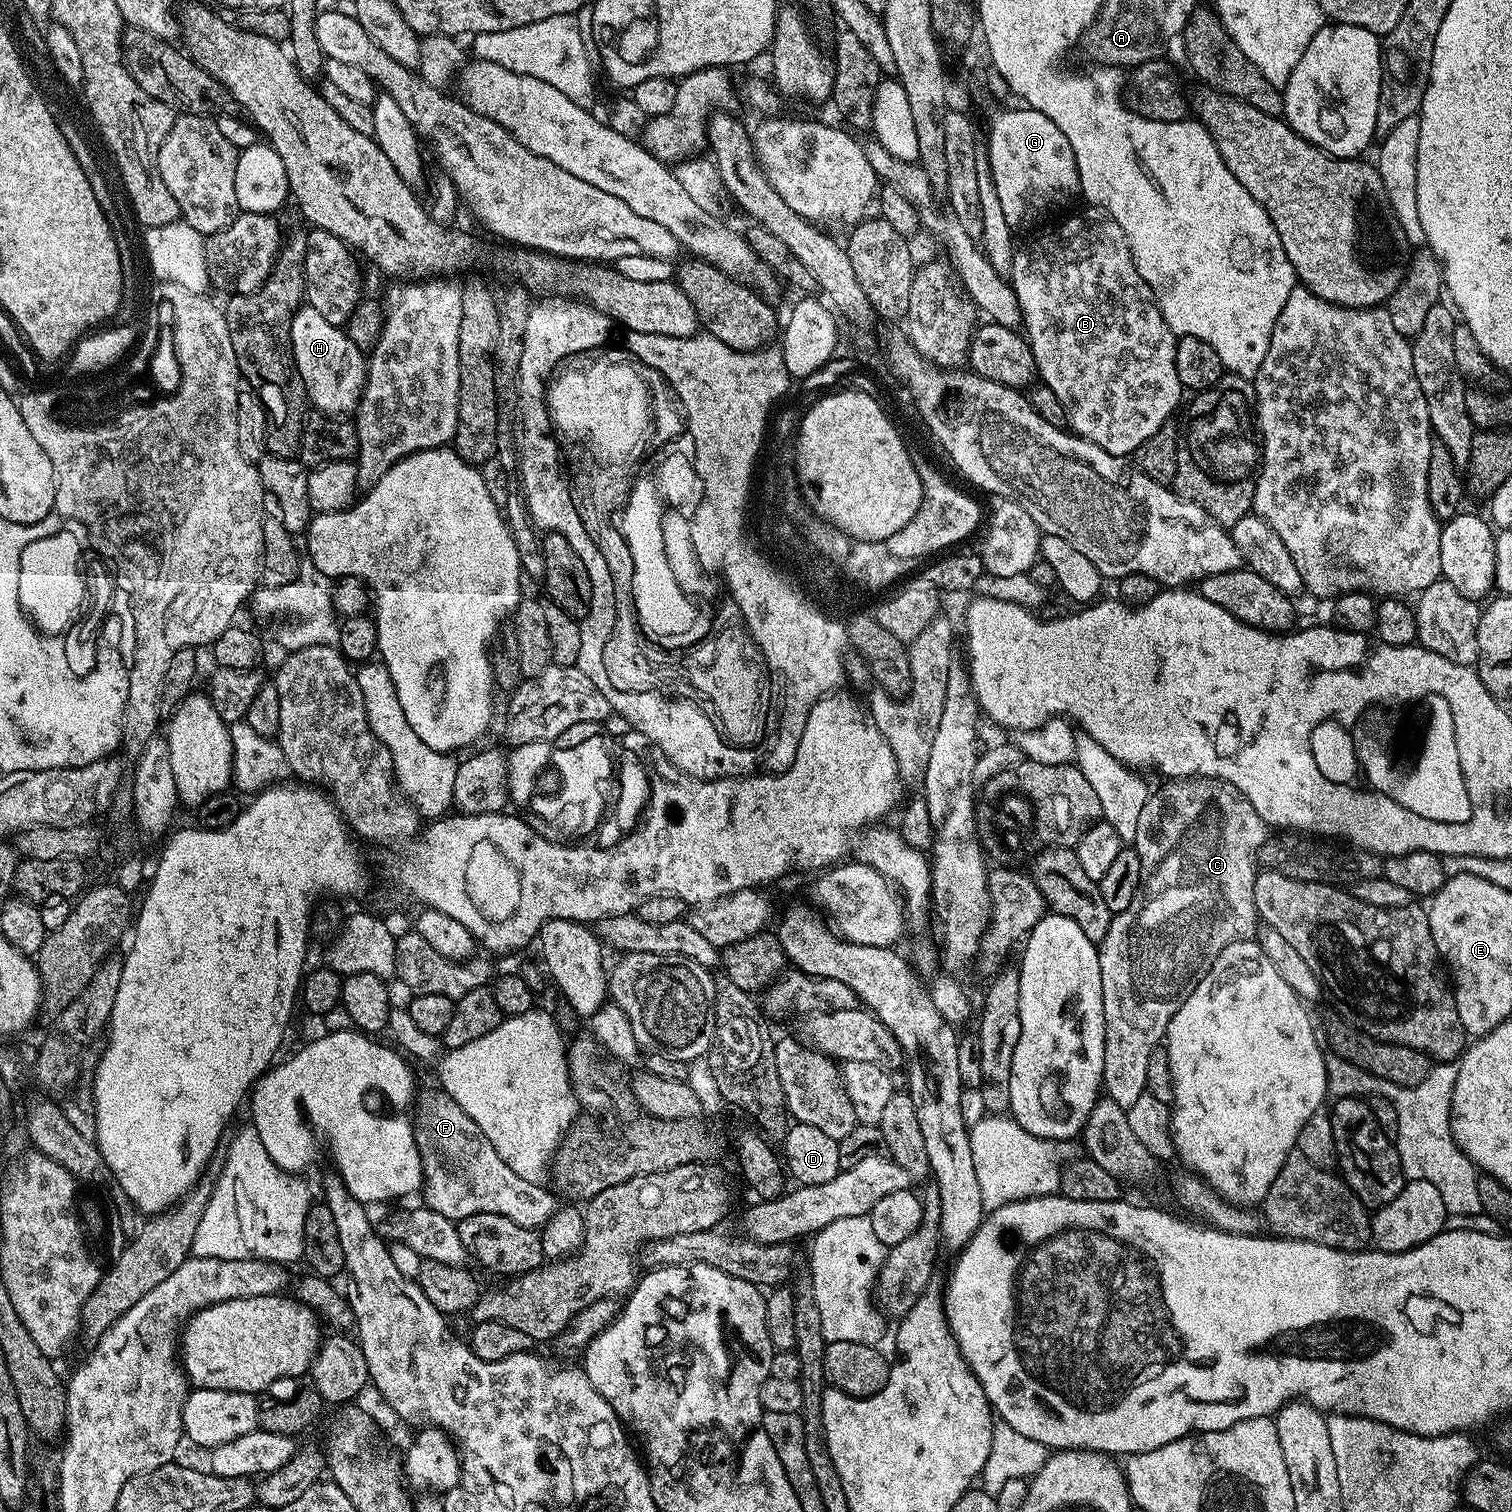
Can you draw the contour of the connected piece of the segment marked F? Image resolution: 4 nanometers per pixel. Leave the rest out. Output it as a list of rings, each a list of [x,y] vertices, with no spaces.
[[[436,1086],[422,1092],[414,1100],[417,1116],[414,1118],[414,1131],[420,1160],[423,1162],[424,1183],[420,1192],[422,1197],[424,1196],[425,1207],[454,1222],[470,1217],[471,1214],[490,1213],[502,1214],[523,1228],[536,1230],[544,1227],[558,1207],[555,1193],[551,1189],[546,1190],[545,1185],[541,1183],[530,1183],[519,1178],[518,1174],[499,1158],[494,1146],[491,1146],[489,1140],[481,1134],[474,1120],[466,1114],[466,1110],[462,1110],[462,1106],[458,1106],[458,1102],[450,1098],[450,1094]]]

